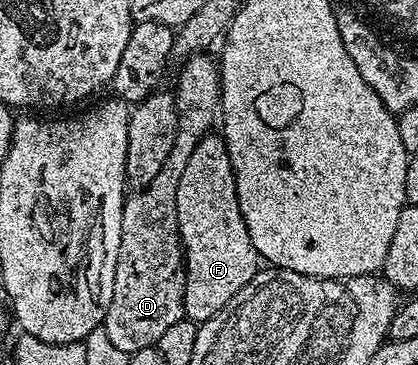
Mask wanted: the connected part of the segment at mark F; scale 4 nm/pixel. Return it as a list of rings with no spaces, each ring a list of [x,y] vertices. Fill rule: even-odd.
[[[219,133],[205,134],[191,153],[186,168],[182,168],[182,176],[178,180],[176,227],[180,233],[180,245],[184,247],[184,317],[199,324],[226,308],[232,297],[241,288],[246,288],[250,280],[254,280],[257,270],[262,266],[262,259],[254,248],[254,240],[250,240],[246,220],[242,220],[242,212],[238,208],[238,192],[230,156]]]

